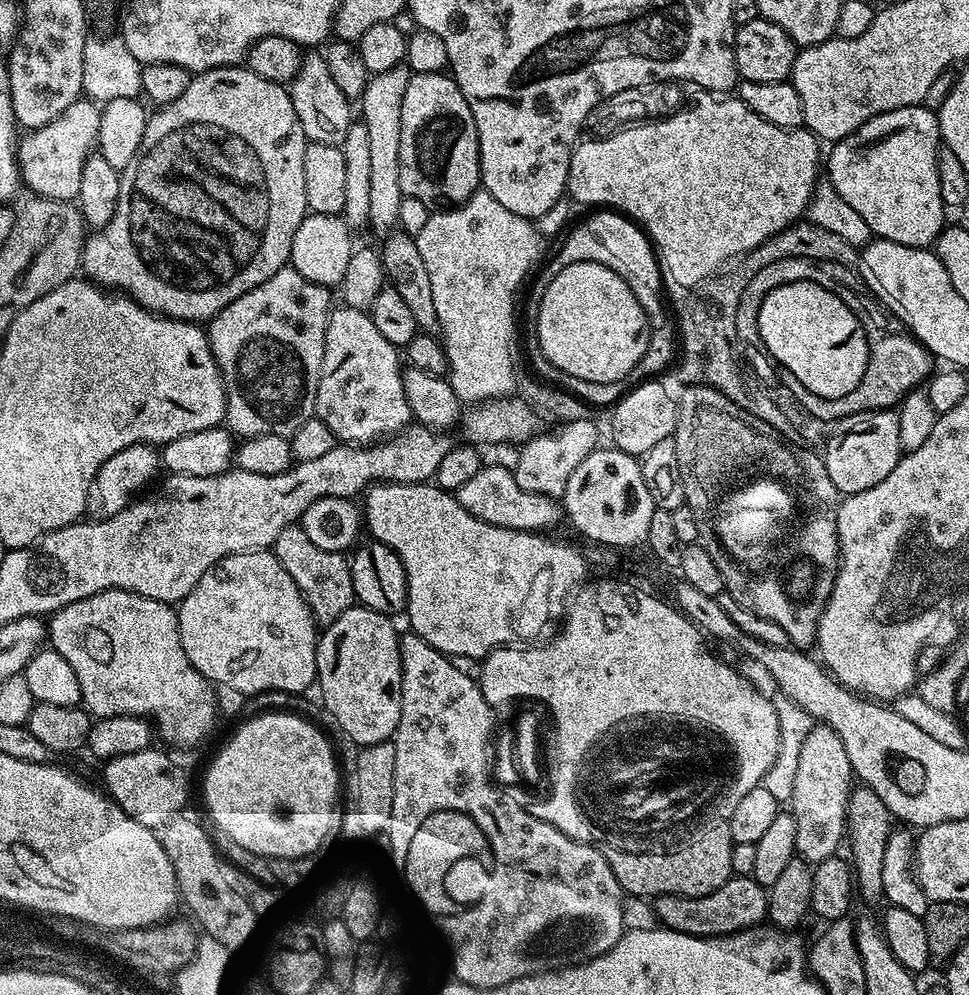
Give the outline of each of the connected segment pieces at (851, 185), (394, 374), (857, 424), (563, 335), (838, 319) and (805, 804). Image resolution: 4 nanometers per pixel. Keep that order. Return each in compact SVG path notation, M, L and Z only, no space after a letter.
M917 106L883 112L870 118L851 136L831 145L832 153L826 156L826 180L842 198L846 198L846 202L850 202L850 206L854 206L854 210L858 210L866 226L870 226L873 237L902 242L902 246L931 249L940 237L940 231L946 227L946 209L940 193L936 161L941 147L940 122L933 109L931 112L928 106Z
M336 306L328 313L316 416L330 426L337 441L361 446L395 436L413 423L404 389L401 349L382 338L363 308Z
M899 411L859 412L847 421L847 424L833 432L828 445L822 448L826 474L830 474L830 483L837 493L853 496L870 486L878 486L894 466L898 466L902 455L898 438Z
M579 260L566 266L553 280L547 281L543 286L545 288L544 293L540 296L540 309L536 312L536 340L540 343L541 354L552 363L549 365L555 371L574 374L574 378L586 378L586 382L618 382L618 378L626 378L626 374L630 374L630 370L634 370L634 366L638 366L642 354L646 354L648 345L648 332L646 327L644 328L643 307L645 305L638 298L634 298L630 286L626 286L626 282L622 282L622 278L618 278L618 274L614 274L614 270L610 270L598 262Z
M810 281L794 282L770 290L758 311L758 330L767 355L772 360L776 359L783 371L794 374L794 378L798 378L810 394L822 398L842 398L862 382L868 360L867 336L846 303L830 290Z
M817 723L802 744L802 755L798 758L798 771L794 777L794 794L790 801L790 811L798 826L796 856L799 859L815 866L841 851L840 843L843 845L846 840L848 798L853 787L854 773L842 738L827 724Z

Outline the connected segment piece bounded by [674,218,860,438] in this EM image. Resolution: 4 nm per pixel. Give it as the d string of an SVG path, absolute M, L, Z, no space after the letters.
M806 218L789 225L769 240L762 242L757 248L740 256L740 268L736 268L736 272L708 279L708 284L704 284L700 292L680 292L680 296L676 296L675 300L680 300L680 310L674 316L684 316L684 327L678 330L680 357L674 373L676 372L676 380L680 386L693 384L710 386L726 394L726 398L734 402L734 406L754 414L754 418L766 422L781 437L788 438L792 432L791 422L784 417L783 410L748 377L750 372L742 359L735 334L735 315L739 298L747 282L762 267L784 258L810 258L817 259L818 262L836 262L853 269L860 264L859 251L850 242L838 238L838 234L817 224L811 224Z

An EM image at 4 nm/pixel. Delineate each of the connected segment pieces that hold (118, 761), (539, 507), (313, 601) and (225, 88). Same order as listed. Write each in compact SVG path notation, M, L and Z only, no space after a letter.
M156 746L138 750L134 754L115 756L103 765L103 791L125 814L142 822L142 826L153 830L160 828L171 816L177 815L188 800L188 780L184 772Z
M500 465L481 466L478 474L474 474L474 478L470 478L470 482L466 482L466 486L458 489L454 495L462 507L474 514L474 518L490 522L494 526L535 532L552 530L548 528L562 520L562 504L559 499L524 490L522 486L518 486L515 471L503 469Z
M299 523L288 524L286 530L278 534L270 551L278 558L278 562L282 562L282 570L286 570L290 578L294 578L294 586L298 586L321 629L338 622L338 618L342 618L342 614L346 614L346 610L357 603L349 557L343 552L331 552L314 546L314 542L310 542L306 530L302 530Z
M246 66L197 72L190 86L186 86L182 98L174 98L174 102L157 107L155 111L148 117L146 134L142 136L142 146L136 151L136 157L120 172L120 194L114 218L110 218L107 226L93 231L85 239L82 272L92 283L111 286L160 316L208 322L226 310L230 302L242 298L242 294L254 290L254 286L262 286L266 278L278 274L278 270L291 261L294 230L298 230L305 216L309 215L306 202L306 146L309 140L304 136L302 122L298 122L298 114L294 114L291 91L285 85L275 84L254 74Z

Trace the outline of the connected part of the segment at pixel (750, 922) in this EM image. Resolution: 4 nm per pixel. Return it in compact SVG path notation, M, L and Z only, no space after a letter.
M733 876L718 890L705 896L658 896L655 897L654 907L657 921L663 927L673 928L675 932L690 934L691 936L729 936L747 928L754 928L765 923L768 914L769 889L763 888L751 876Z

